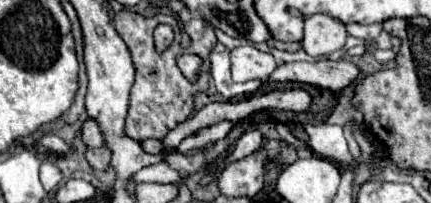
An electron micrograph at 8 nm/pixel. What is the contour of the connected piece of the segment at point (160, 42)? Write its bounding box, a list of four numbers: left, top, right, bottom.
[155,25,173,51]

